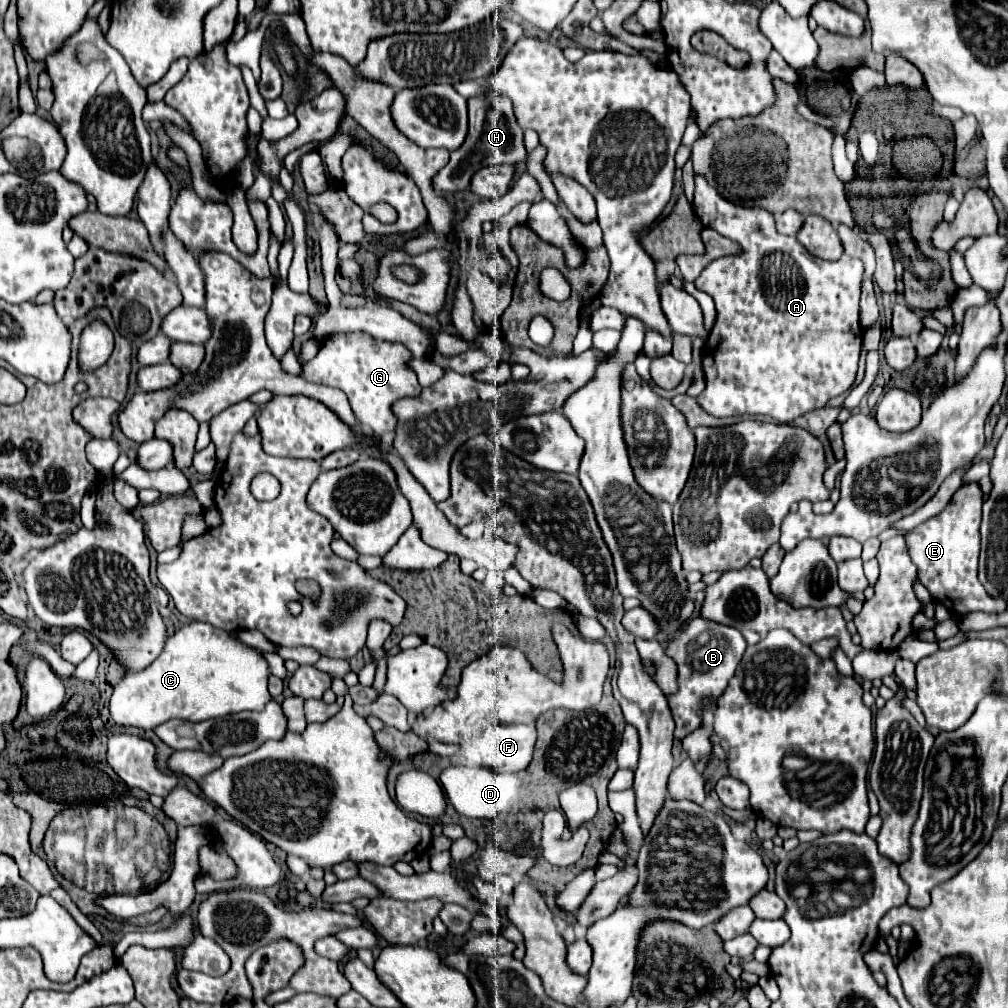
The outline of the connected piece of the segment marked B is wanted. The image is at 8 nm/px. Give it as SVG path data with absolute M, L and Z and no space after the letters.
M690 618L690 622L662 646L666 656L672 658L678 668L678 692L666 698L676 722L674 738L684 738L702 726L702 714L706 708L704 698L712 698L712 702L716 702L726 690L746 650L746 640L738 630L732 630L728 626L704 622L704 618Z

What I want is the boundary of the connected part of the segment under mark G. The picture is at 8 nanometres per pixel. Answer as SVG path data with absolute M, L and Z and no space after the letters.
M364 332L334 334L326 338L318 354L302 366L302 376L310 382L340 388L348 396L348 402L360 424L364 428L370 428L382 444L390 444L396 426L396 418L390 412L392 402L406 396L418 396L422 390L416 374L406 368L406 362L410 358L412 354L402 344L374 340Z

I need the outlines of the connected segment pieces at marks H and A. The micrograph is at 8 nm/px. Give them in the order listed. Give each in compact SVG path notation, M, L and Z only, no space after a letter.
M486 94L468 98L468 136L464 144L450 154L450 162L434 176L432 186L436 192L454 194L466 190L470 178L476 170L484 166L500 166L500 164L518 164L526 162L526 146L522 128L516 122L510 98L502 94Z
M696 176L692 208L702 226L716 230L742 248L736 256L722 256L710 262L694 280L698 290L712 296L718 312L716 324L702 348L706 388L696 398L698 406L716 418L762 414L780 424L790 424L798 416L824 408L828 400L850 390L862 350L862 340L858 340L862 334L858 322L860 260L842 256L836 262L826 262L812 256L796 238L776 232L770 212L724 200L702 176Z

